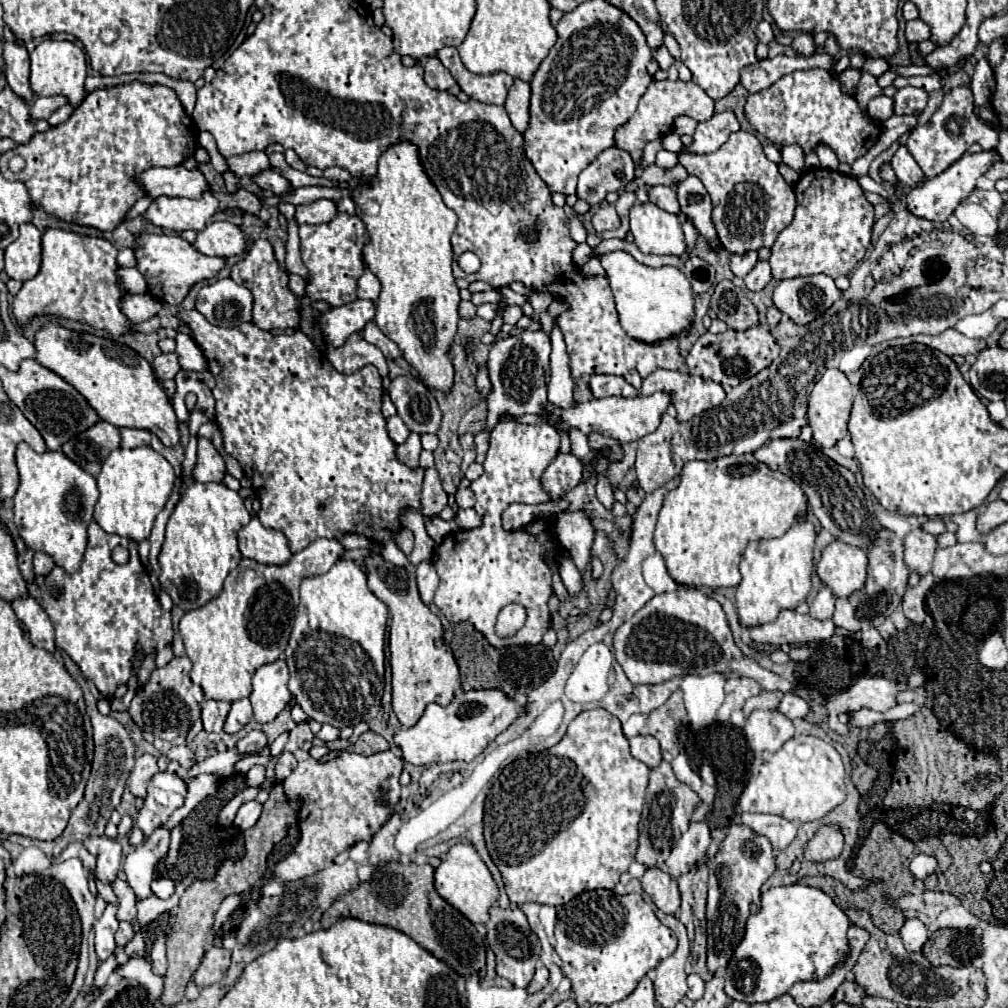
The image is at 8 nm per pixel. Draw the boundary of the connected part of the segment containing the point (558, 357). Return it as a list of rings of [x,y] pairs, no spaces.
[[[553,318],[553,330],[551,330],[551,382],[549,382],[549,402],[557,408],[571,408],[575,406],[573,400],[573,386],[575,380],[571,378],[569,370],[569,358],[563,334],[557,326],[557,318]]]

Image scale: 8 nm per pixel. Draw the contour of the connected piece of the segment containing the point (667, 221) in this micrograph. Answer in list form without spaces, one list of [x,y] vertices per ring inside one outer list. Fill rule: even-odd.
[[[651,202],[631,208],[631,232],[643,254],[683,256],[687,252],[679,218]]]

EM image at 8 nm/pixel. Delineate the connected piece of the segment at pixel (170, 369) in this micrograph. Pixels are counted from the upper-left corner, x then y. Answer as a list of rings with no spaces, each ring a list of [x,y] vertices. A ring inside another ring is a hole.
[[[177,352],[157,356],[157,358],[153,360],[153,370],[155,370],[155,374],[157,374],[157,378],[159,378],[159,380],[169,380],[169,378],[175,378],[175,374],[181,370]]]

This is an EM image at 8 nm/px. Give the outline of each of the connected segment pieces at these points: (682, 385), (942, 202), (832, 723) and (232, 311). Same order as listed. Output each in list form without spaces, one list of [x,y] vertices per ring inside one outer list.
[[[655,370],[651,372],[641,386],[641,396],[651,396],[653,392],[667,390],[673,394],[675,408],[679,412],[679,420],[685,422],[703,410],[715,408],[723,402],[725,392],[721,384],[713,380],[705,380],[701,376],[671,372],[671,370]]]
[[[983,150],[979,154],[963,154],[963,158],[959,158],[955,164],[951,164],[943,174],[923,182],[921,186],[915,186],[907,194],[907,208],[919,218],[925,218],[925,220],[931,220],[931,222],[945,222],[949,218],[949,214],[953,214],[955,208],[975,190],[975,182],[997,160],[1001,160],[997,150]]]
[[[859,678],[849,690],[839,692],[827,700],[825,706],[829,710],[829,728],[843,736],[847,734],[847,728],[843,724],[837,724],[837,716],[841,712],[855,712],[859,708],[887,712],[889,708],[897,706],[897,694],[897,686],[887,678]]]
[[[225,278],[203,286],[197,294],[195,308],[211,324],[221,328],[235,328],[243,322],[251,322],[253,296],[245,286]]]

